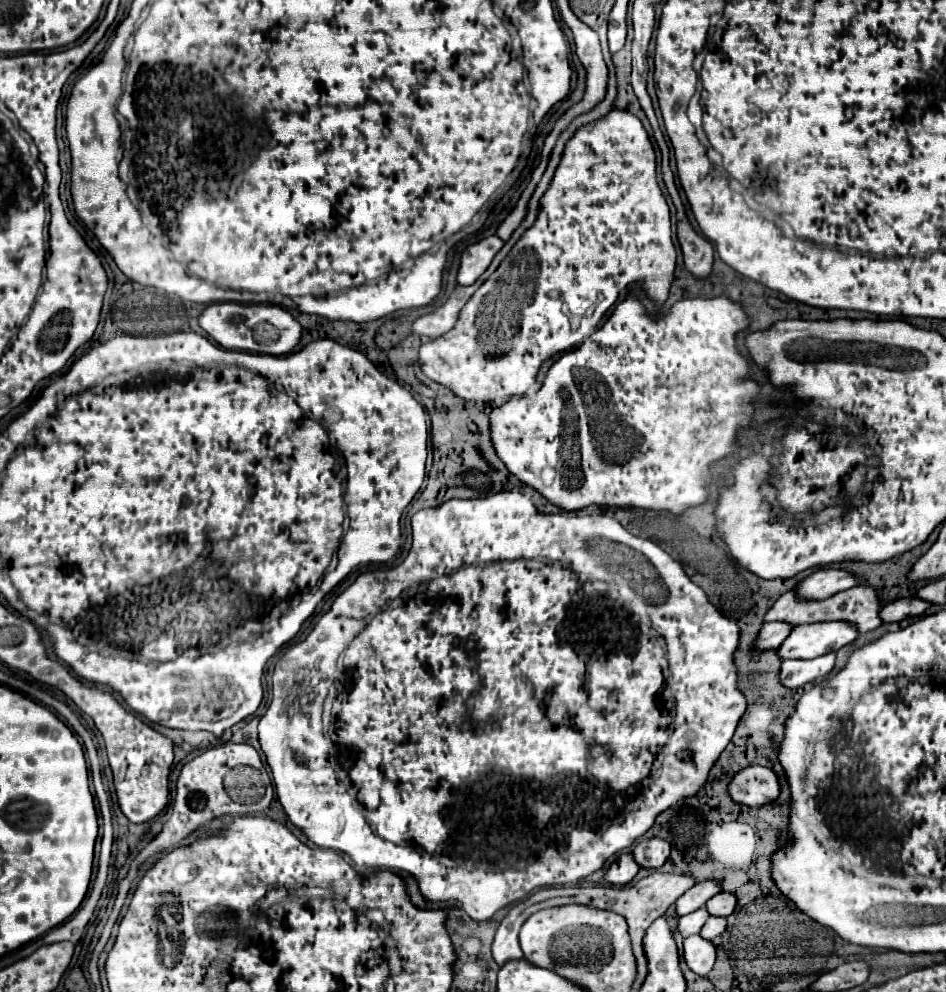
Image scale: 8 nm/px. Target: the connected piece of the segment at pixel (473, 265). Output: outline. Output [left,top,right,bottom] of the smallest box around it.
[458,236,502,286]

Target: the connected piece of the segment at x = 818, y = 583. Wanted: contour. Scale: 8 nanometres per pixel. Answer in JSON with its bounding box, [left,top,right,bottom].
[796,570,858,600]

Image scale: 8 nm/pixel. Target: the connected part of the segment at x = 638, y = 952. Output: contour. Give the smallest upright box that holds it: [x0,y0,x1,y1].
[566,872,694,960]

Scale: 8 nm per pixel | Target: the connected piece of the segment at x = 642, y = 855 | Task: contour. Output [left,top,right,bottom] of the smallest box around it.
[632,838,670,870]

